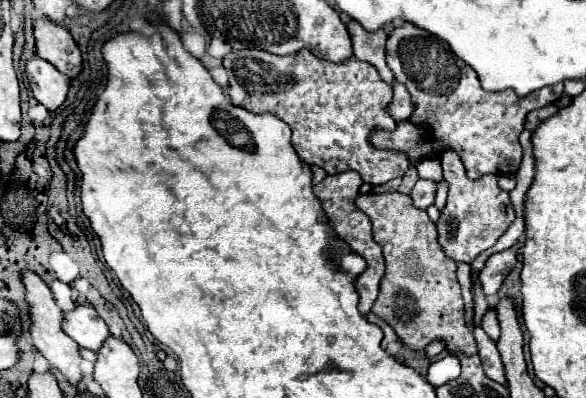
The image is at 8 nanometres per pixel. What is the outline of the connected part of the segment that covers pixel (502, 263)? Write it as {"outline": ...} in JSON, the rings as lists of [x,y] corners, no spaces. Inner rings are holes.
{"outline":[[[520,239],[514,247],[504,249],[500,253],[494,253],[488,257],[486,265],[480,271],[480,281],[482,281],[486,295],[494,295],[500,289],[502,281],[506,279],[506,275],[512,271],[514,263],[518,261],[518,249],[522,245],[524,245],[524,239]]]}

